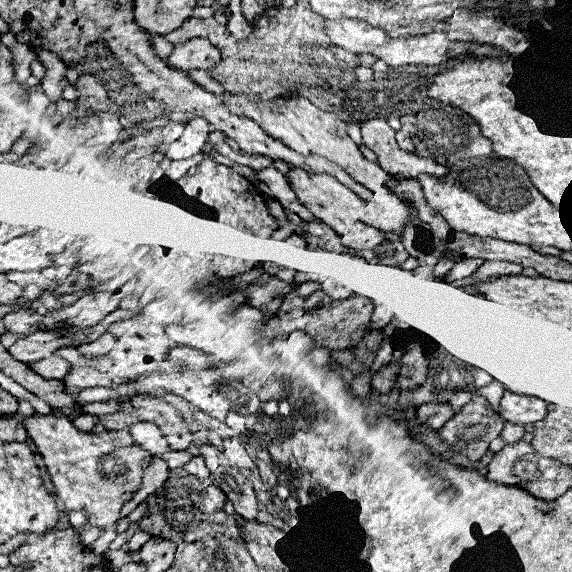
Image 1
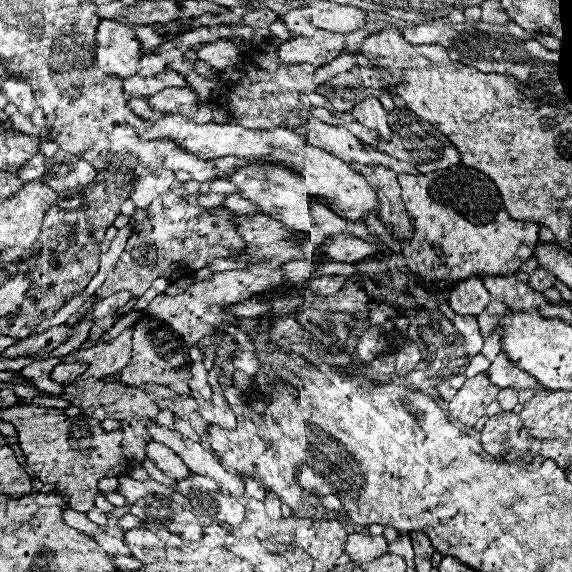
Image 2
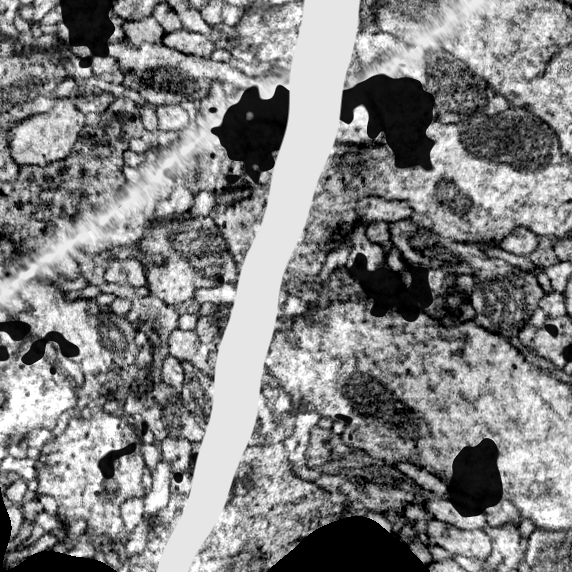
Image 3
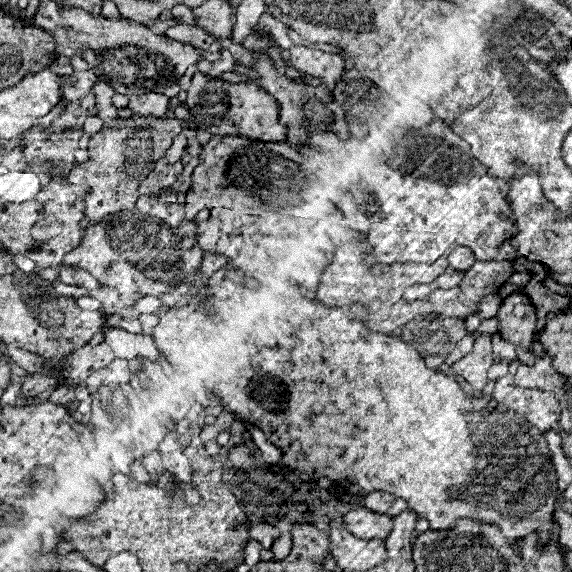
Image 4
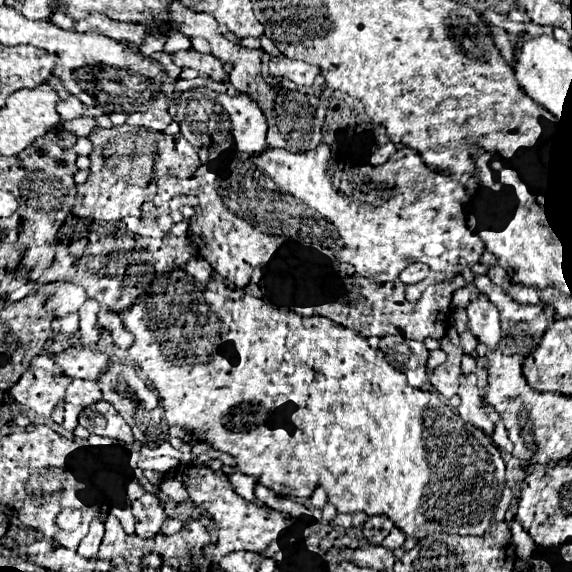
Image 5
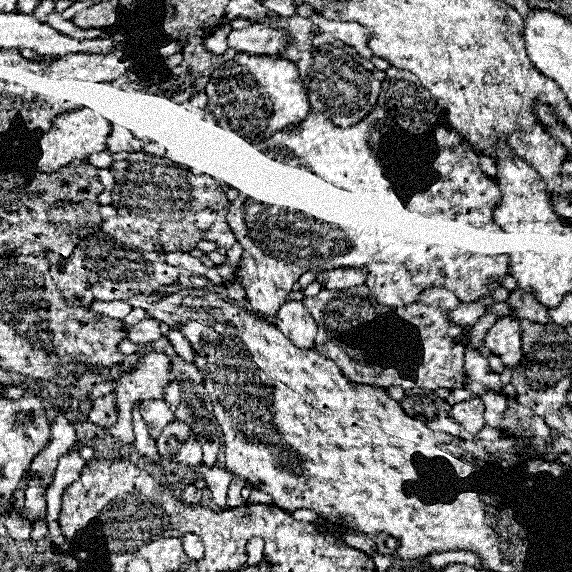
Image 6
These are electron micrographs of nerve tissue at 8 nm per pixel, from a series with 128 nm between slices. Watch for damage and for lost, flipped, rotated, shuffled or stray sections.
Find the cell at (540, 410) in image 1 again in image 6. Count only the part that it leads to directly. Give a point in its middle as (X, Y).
(504, 339)

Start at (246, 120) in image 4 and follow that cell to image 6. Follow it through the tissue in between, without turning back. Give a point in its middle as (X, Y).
(251, 97)

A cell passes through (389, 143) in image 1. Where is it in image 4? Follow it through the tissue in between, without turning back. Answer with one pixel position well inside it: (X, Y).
(328, 67)

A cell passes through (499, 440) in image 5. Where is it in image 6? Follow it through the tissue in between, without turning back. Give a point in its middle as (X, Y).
(477, 366)

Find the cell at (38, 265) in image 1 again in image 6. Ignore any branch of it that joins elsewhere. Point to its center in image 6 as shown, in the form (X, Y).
(75, 134)

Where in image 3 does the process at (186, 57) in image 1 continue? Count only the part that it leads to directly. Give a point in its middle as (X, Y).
(184, 41)

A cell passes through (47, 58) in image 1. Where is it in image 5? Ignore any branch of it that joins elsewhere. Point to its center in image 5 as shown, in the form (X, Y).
(37, 8)

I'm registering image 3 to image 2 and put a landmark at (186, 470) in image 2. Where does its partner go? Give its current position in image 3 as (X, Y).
(200, 387)

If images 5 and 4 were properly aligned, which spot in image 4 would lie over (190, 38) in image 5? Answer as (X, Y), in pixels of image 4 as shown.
(194, 10)

